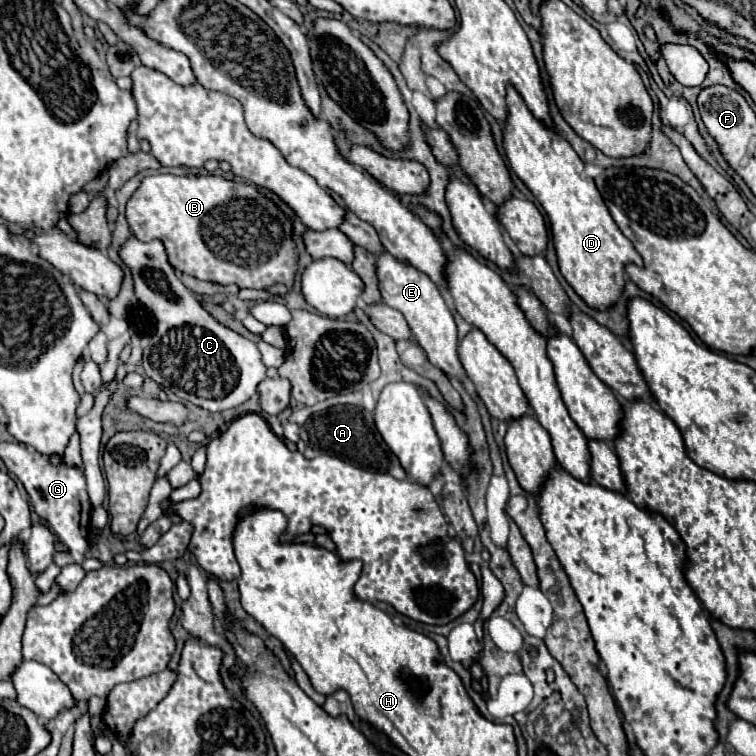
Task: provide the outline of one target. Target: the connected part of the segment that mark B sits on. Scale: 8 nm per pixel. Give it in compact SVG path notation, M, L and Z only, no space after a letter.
M173 174L145 176L141 180L139 188L129 198L125 214L127 214L127 222L129 222L129 228L131 228L133 236L139 238L141 242L149 242L149 238L161 240L165 244L171 266L177 268L179 272L185 272L185 274L195 276L199 280L211 280L211 282L217 282L217 284L237 284L239 288L257 288L257 290L261 290L261 288L267 288L267 286L277 284L277 282L287 284L287 288L293 286L293 278L295 278L295 272L297 272L297 252L295 252L295 246L293 246L293 240L291 240L293 226L291 226L289 218L269 198L259 194L257 188L251 186L251 184L239 184L239 182L225 180L223 176L211 176L211 174L207 174L207 176L173 176Z

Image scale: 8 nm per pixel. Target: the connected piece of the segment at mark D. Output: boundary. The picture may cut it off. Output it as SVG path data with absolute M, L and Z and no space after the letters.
M513 86L505 88L505 100L507 118L503 122L503 148L507 162L549 216L551 240L561 274L591 308L605 310L621 296L627 278L625 266L631 262L643 266L643 260L617 228L595 182L583 174L583 162L571 144L551 126L537 120Z

